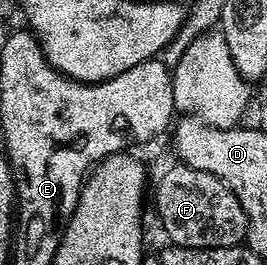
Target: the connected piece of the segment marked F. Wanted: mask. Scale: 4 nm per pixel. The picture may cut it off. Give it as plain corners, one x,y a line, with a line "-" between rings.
178,162
155,185
157,215
170,244
195,249
235,247
246,238
249,222
239,197
221,179

